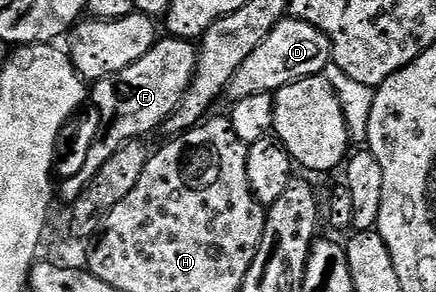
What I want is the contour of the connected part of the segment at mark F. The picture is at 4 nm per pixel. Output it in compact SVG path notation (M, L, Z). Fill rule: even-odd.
M161 37L143 57L128 63L114 78L96 80L91 87L91 107L93 103L101 118L101 132L94 137L77 175L71 176L62 187L60 184L60 198L62 195L66 204L73 203L120 147L144 140L144 135L151 134L156 127L158 130L183 101L196 68L197 47L190 40Z

